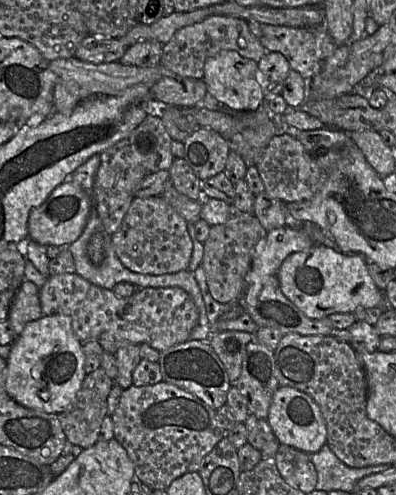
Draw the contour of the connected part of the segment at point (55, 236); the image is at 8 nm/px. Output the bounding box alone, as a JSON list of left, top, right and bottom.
[28,180,92,247]

